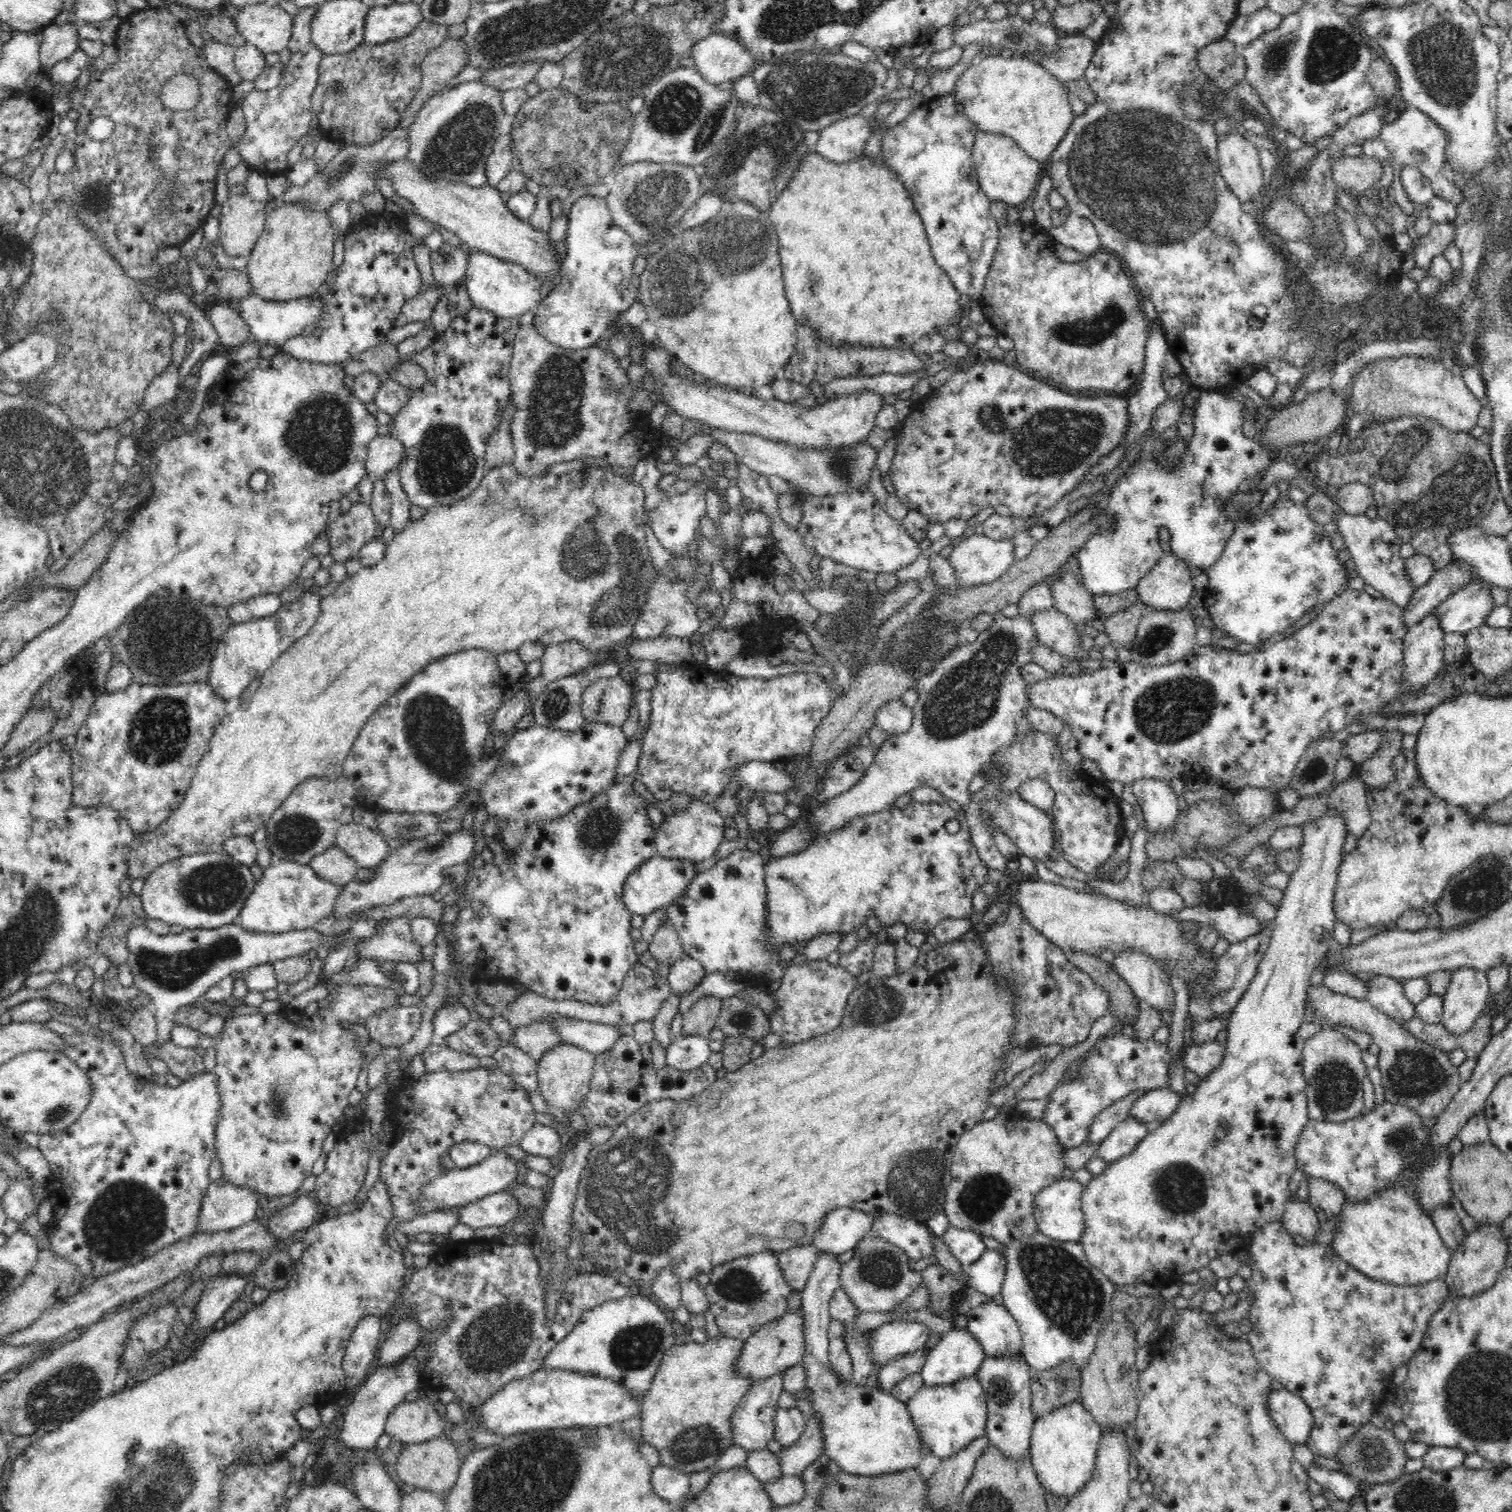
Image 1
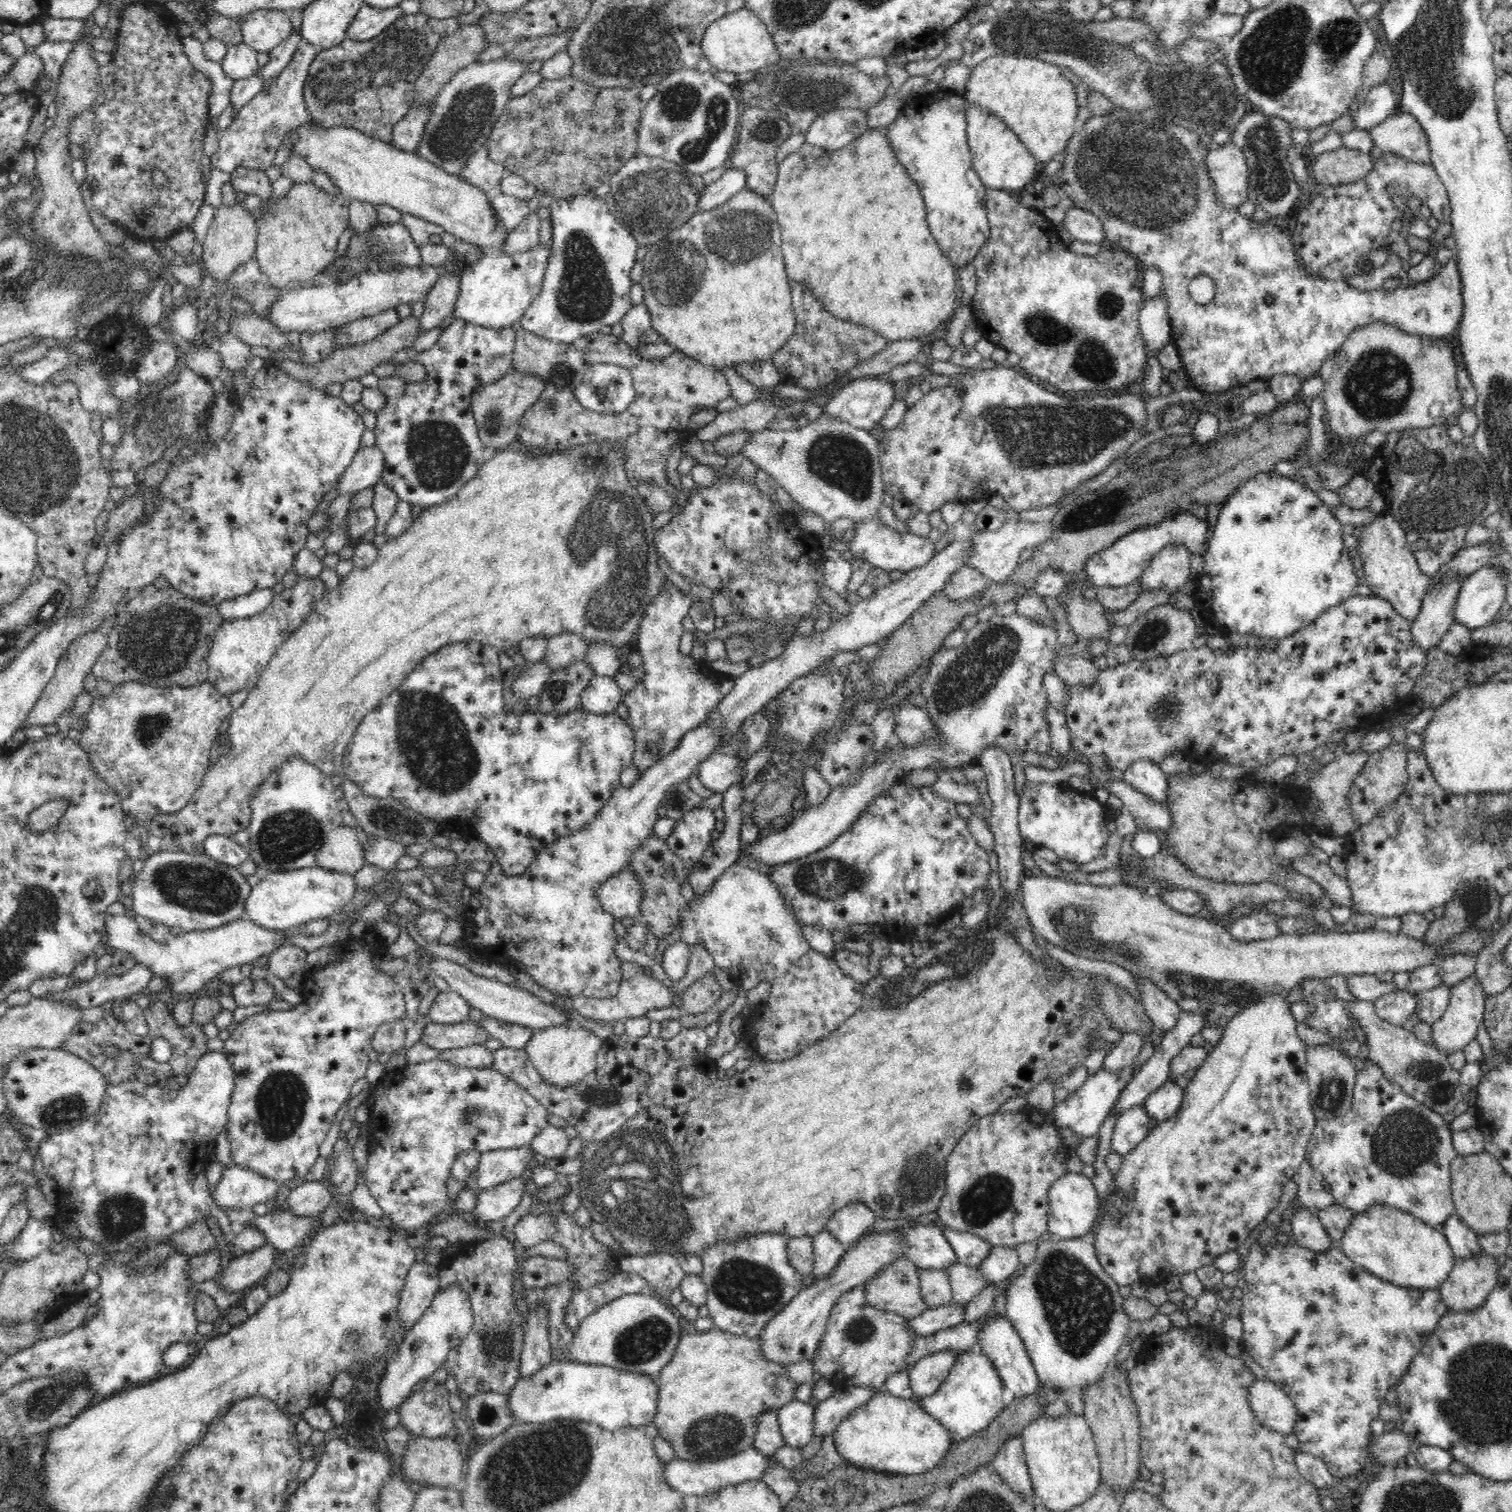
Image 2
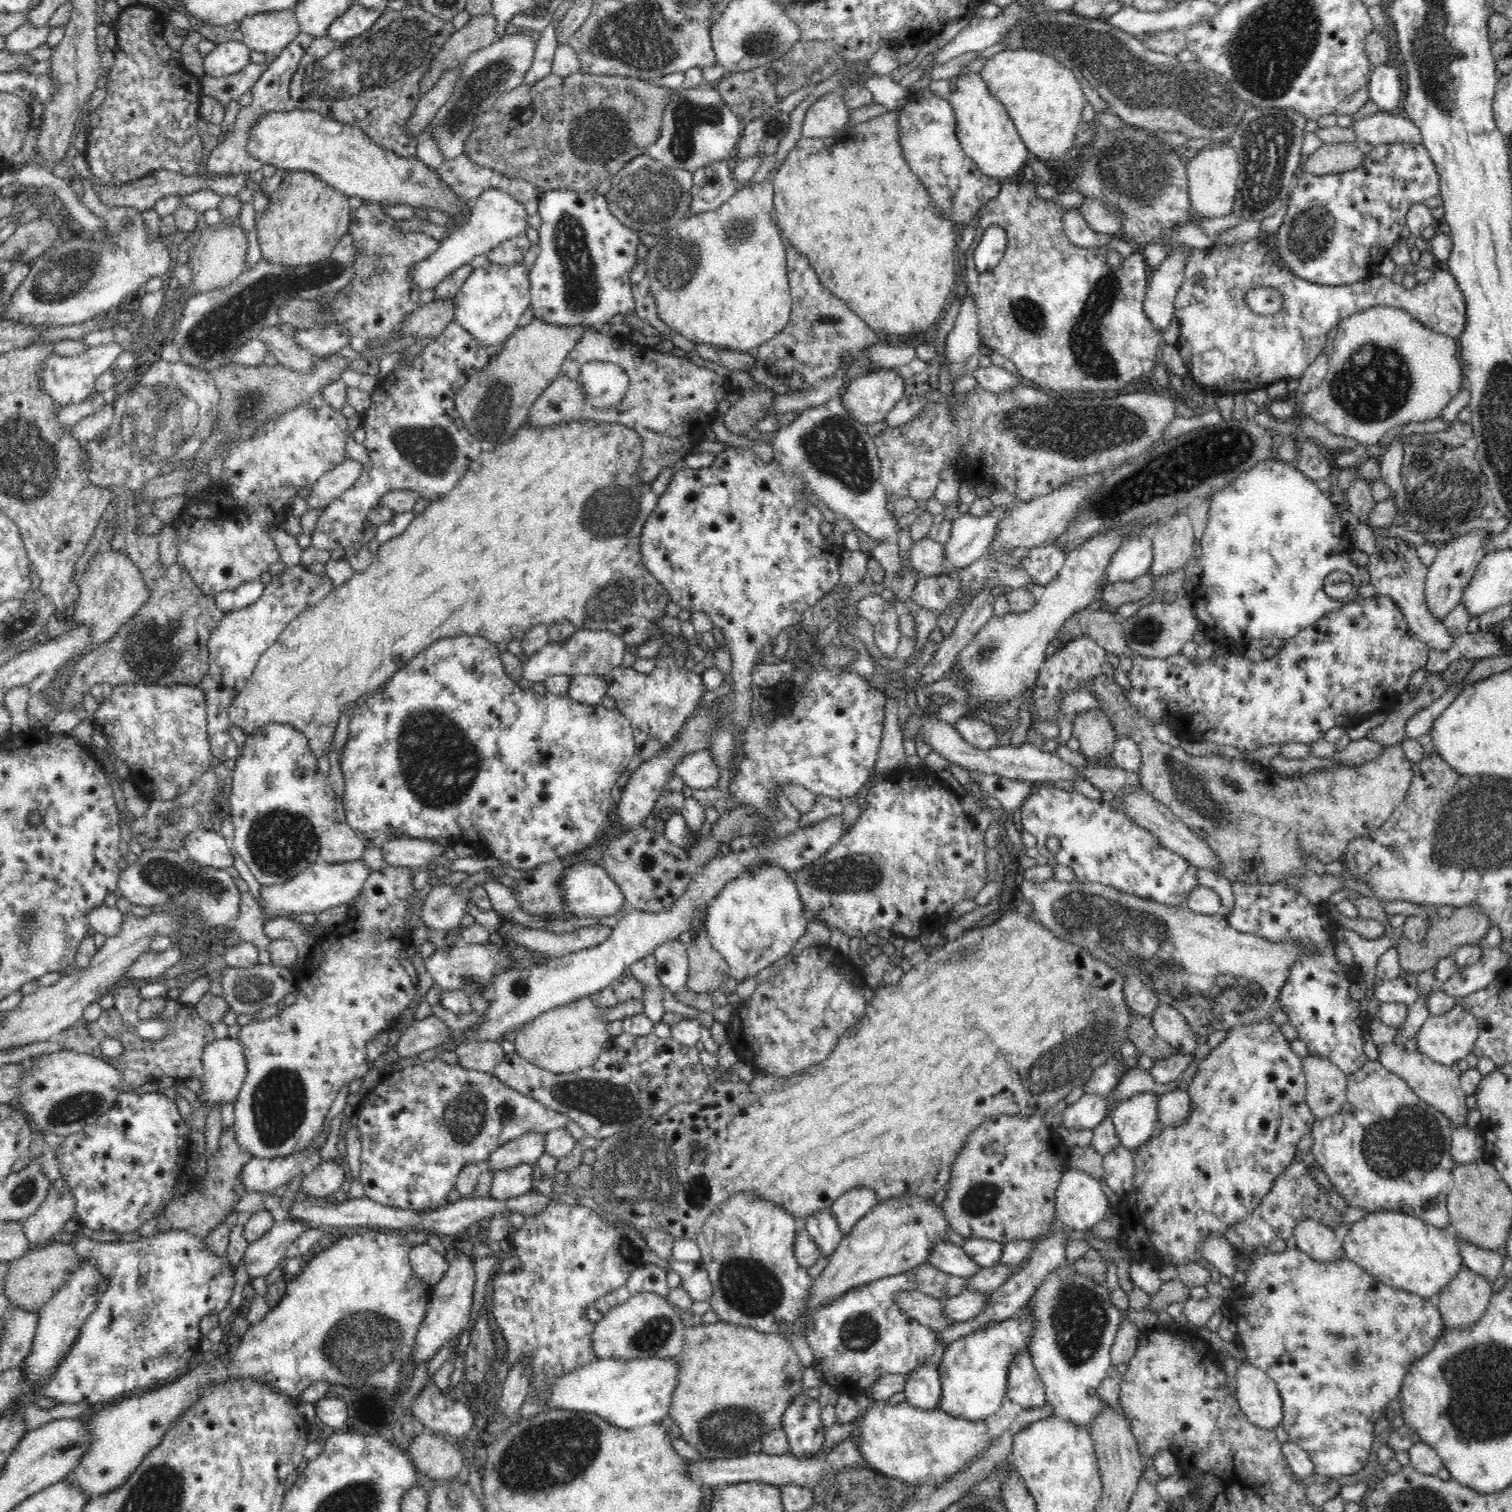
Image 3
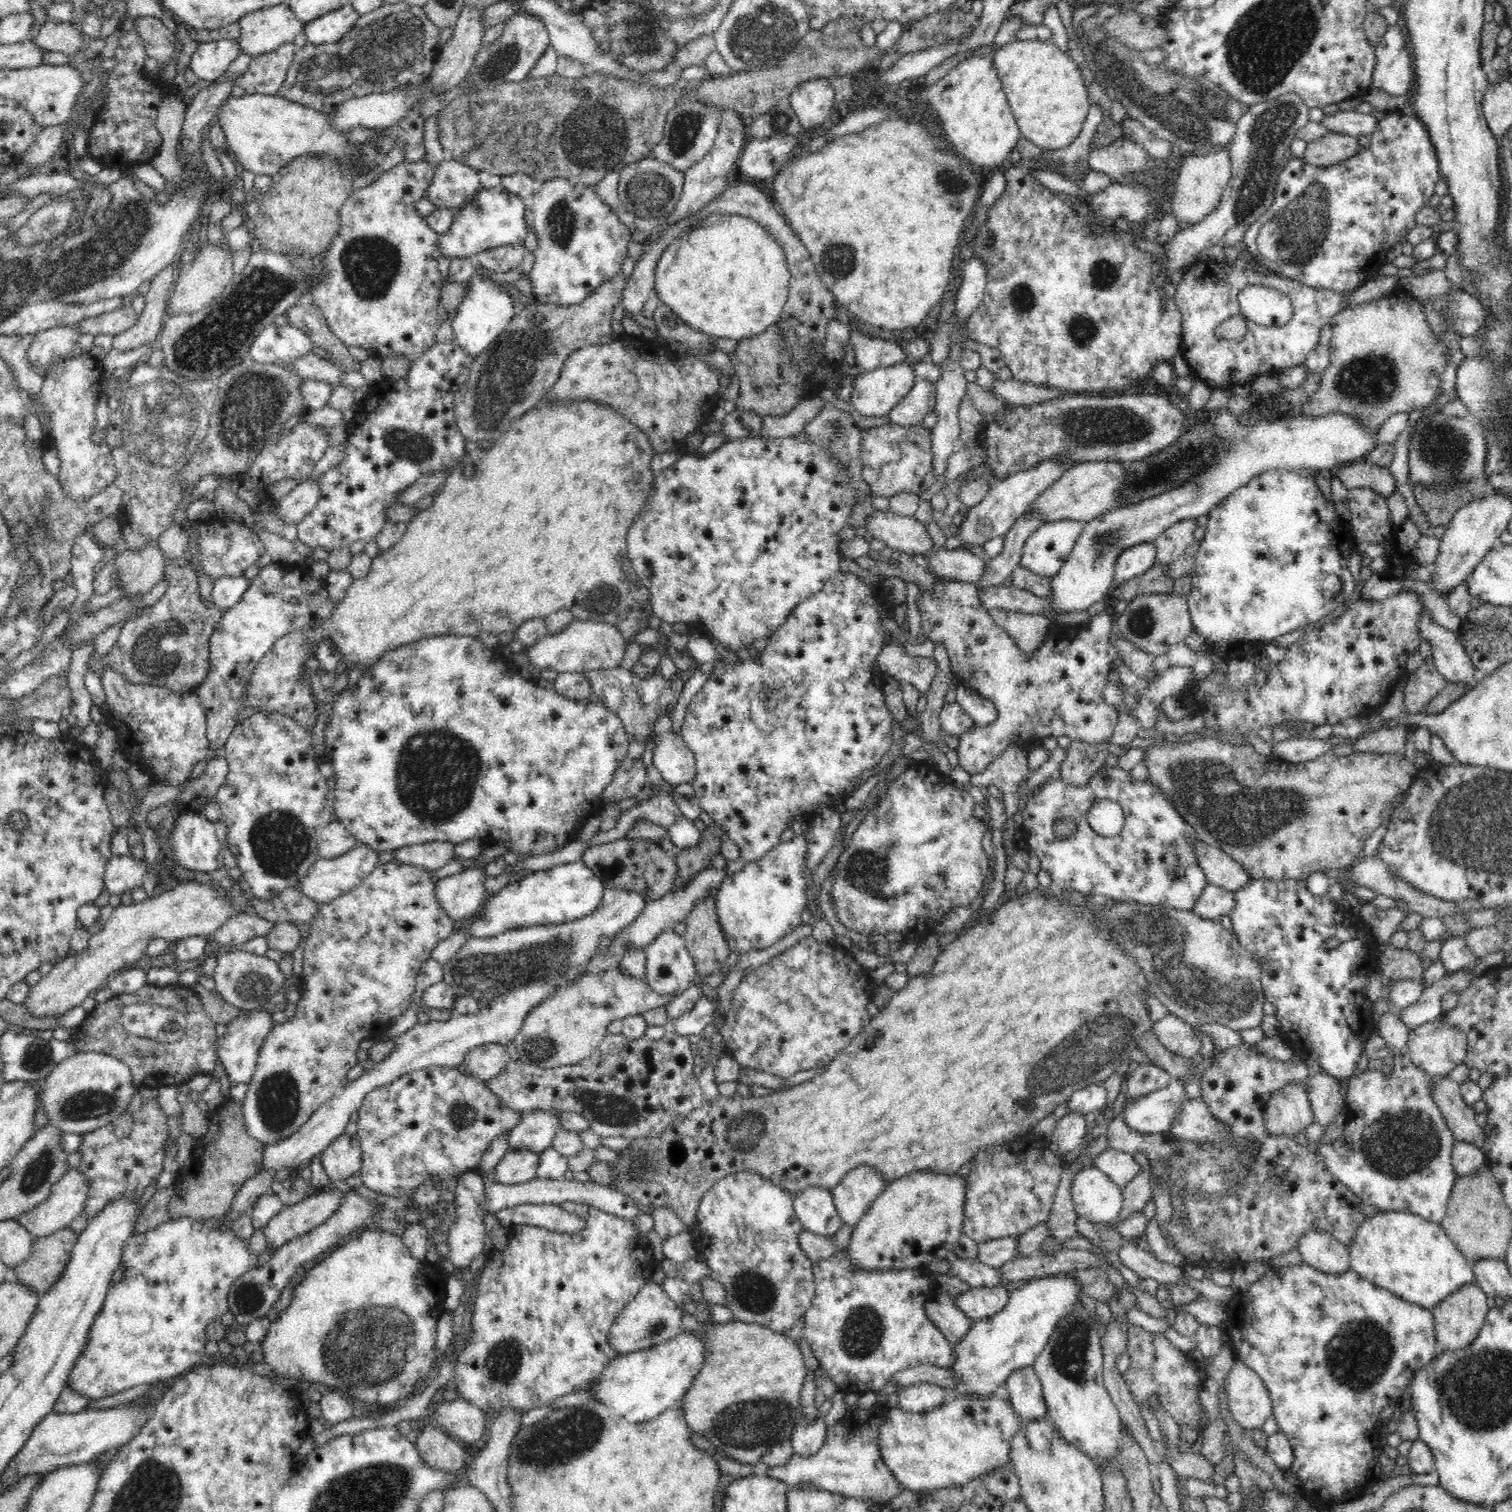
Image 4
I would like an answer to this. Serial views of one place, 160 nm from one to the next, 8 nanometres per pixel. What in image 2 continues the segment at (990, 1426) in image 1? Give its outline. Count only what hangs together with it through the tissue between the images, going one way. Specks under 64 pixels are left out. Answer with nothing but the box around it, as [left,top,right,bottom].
[989,1434,1032,1500]

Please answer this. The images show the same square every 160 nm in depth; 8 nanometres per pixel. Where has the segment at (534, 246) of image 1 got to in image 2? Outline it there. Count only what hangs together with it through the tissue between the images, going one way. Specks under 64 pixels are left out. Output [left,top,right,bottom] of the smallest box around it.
[292,120,507,249]

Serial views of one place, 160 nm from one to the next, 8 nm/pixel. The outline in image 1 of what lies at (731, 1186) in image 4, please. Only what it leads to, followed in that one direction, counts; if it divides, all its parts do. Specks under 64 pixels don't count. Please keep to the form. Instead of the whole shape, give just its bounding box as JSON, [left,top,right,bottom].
[705,1249,793,1342]

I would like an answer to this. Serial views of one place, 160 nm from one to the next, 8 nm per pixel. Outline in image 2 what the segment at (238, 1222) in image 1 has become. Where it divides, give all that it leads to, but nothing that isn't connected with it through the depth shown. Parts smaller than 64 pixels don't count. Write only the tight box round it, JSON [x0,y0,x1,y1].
[212,1164,280,1212]

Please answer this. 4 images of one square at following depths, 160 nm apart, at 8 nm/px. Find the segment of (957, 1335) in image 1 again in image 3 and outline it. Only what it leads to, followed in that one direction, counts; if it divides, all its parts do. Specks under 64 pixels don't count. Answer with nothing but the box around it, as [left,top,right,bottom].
[904,1364,942,1410]

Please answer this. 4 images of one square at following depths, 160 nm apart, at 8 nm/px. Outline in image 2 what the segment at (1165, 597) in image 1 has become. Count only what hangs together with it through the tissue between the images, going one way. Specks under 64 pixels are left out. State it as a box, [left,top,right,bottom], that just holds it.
[1139,543,1192,594]

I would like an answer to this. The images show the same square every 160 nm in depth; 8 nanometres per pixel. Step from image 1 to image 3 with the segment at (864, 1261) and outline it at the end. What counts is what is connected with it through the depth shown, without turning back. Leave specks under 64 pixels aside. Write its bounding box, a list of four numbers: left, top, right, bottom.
[894,1290,956,1334]

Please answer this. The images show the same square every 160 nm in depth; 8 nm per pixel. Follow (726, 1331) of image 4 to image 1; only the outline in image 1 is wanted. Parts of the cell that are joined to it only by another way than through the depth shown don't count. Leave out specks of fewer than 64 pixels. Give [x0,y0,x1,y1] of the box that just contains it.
[637,1335,754,1472]

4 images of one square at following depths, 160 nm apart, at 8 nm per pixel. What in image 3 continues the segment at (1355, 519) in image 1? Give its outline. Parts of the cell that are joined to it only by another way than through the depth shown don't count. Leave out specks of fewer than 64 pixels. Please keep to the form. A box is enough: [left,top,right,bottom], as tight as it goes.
[1367,537,1454,652]

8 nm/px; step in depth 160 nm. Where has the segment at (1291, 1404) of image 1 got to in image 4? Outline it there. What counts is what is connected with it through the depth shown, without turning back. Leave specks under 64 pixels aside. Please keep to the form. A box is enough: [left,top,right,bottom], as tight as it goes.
[1225,1361,1273,1430]

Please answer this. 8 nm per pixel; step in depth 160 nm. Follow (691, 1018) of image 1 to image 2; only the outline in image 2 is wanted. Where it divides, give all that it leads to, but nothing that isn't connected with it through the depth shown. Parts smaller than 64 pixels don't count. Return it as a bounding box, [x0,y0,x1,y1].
[681,973,723,1015]

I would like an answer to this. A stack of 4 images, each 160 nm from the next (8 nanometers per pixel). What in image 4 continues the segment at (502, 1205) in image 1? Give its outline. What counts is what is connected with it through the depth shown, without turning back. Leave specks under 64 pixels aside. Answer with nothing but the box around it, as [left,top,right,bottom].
[495,1149,540,1184]

